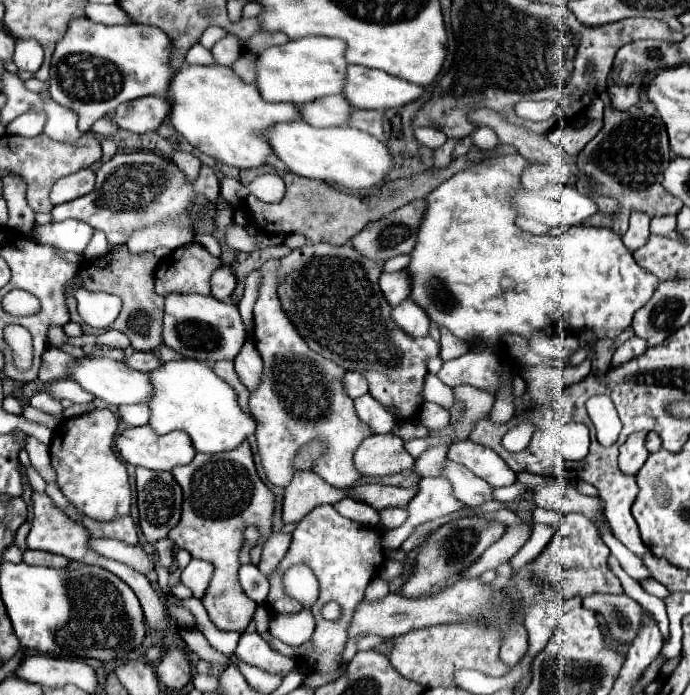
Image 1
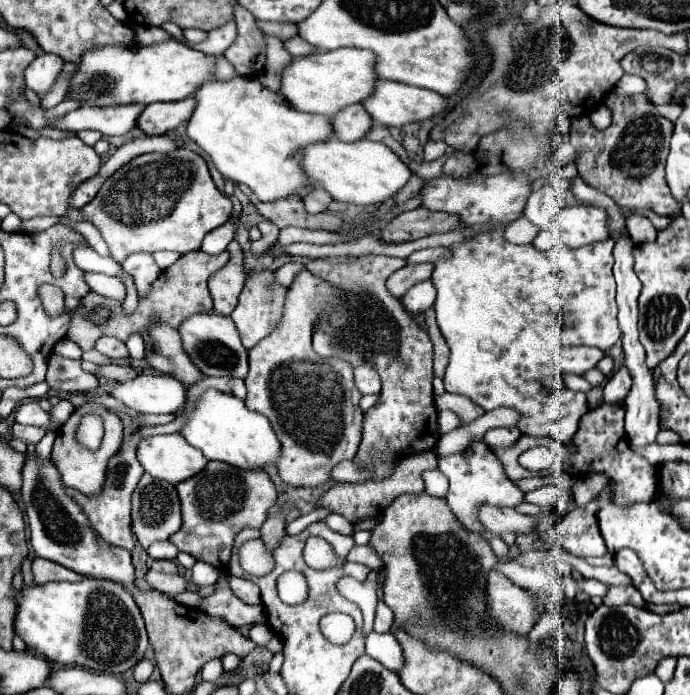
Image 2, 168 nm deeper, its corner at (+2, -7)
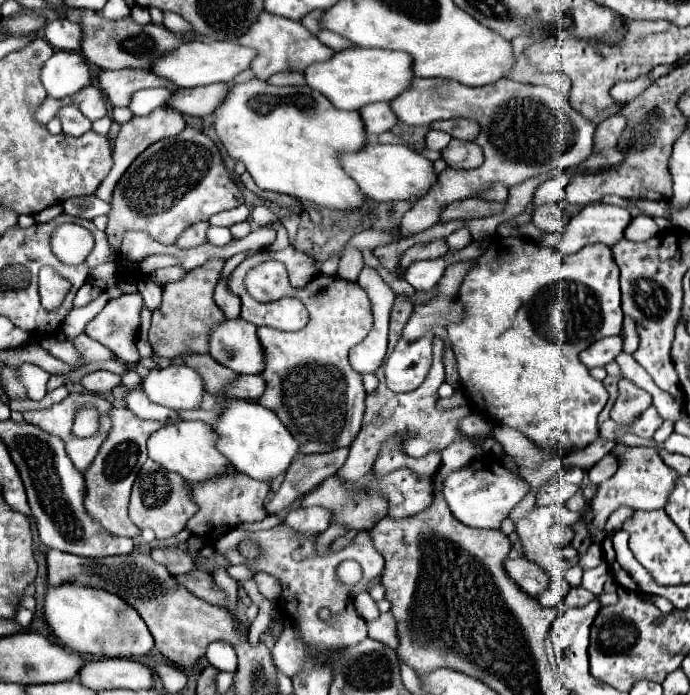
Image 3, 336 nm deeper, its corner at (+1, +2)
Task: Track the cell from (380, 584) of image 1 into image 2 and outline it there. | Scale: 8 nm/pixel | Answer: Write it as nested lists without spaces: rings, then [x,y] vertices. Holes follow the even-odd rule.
[[[379,601],[377,615],[375,615],[375,631],[387,633],[389,625],[393,625],[393,611],[383,601]]]

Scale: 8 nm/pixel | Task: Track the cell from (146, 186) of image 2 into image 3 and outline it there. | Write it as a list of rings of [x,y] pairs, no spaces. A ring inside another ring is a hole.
[[[186,128],[178,136],[160,140],[160,142],[152,144],[150,148],[146,148],[130,164],[130,168],[122,174],[122,178],[118,180],[118,184],[114,188],[112,200],[110,200],[112,210],[108,212],[108,228],[106,228],[108,244],[114,254],[120,254],[120,244],[122,244],[122,238],[126,232],[146,232],[154,240],[168,238],[168,240],[160,240],[162,244],[174,244],[178,240],[178,236],[192,224],[208,220],[212,214],[218,214],[222,210],[236,208],[242,202],[244,202],[242,192],[228,178],[228,172],[222,164],[222,158],[218,154],[218,148],[214,146],[214,142],[208,136],[204,136],[200,130]]]

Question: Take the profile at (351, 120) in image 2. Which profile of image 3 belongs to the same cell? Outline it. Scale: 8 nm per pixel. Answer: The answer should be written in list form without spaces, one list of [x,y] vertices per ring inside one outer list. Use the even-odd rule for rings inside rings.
[[[374,102],[374,104],[366,104],[360,110],[360,118],[364,124],[364,130],[370,138],[376,138],[378,134],[392,130],[392,126],[398,122],[396,116],[390,112],[388,102]]]

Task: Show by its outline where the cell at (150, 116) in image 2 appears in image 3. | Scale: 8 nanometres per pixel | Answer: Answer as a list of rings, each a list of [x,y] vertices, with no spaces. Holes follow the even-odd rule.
[[[208,84],[198,88],[186,88],[172,92],[168,106],[170,110],[188,114],[188,116],[208,116],[218,106],[218,100],[226,96],[226,84]]]

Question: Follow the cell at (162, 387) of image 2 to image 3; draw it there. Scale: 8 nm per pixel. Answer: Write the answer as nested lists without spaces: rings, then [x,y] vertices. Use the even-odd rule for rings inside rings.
[[[176,364],[150,370],[146,378],[142,378],[140,388],[152,402],[172,410],[198,408],[204,394],[204,384],[198,372]]]

